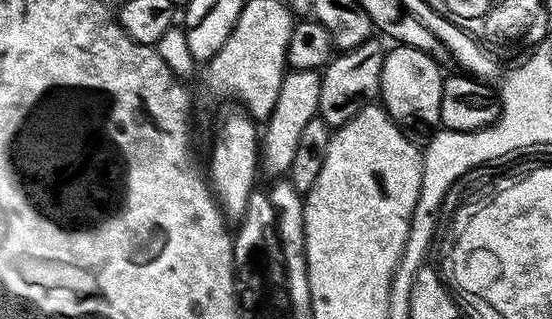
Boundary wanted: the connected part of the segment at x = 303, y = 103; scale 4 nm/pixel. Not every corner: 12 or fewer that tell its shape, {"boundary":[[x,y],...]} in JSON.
{"boundary":[[289,69],[262,126],[262,170],[287,175],[319,115],[321,71]]}

